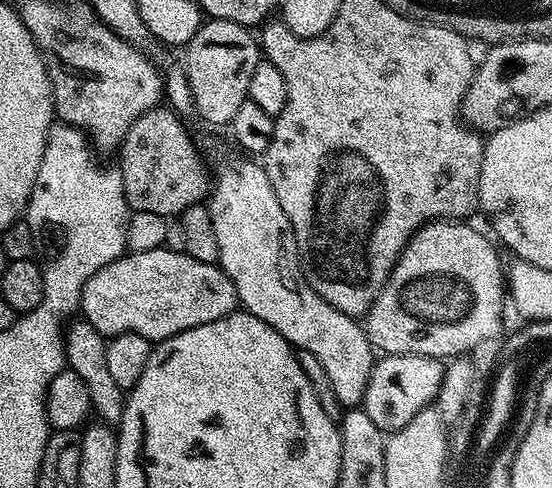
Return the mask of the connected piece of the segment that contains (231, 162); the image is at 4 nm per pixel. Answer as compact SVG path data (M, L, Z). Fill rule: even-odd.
M232 151L210 159L214 186L206 206L210 209L210 221L214 221L214 237L218 237L218 265L234 281L239 306L282 333L293 348L314 353L330 376L341 408L359 408L374 366L374 348L368 332L356 324L359 322L353 316L334 309L334 305L314 293L300 267L290 217L286 217L278 197L274 197L270 177L266 177L255 158Z

